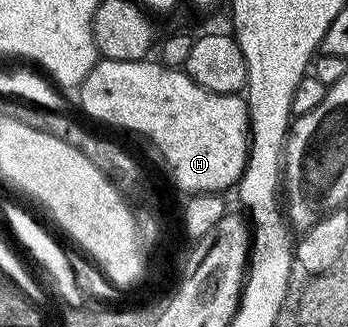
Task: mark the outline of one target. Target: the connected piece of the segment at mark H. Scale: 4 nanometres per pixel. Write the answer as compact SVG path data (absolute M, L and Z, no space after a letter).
M100 58L96 62L95 68L85 77L85 81L77 88L79 95L79 103L83 106L83 111L91 119L96 119L99 123L108 123L111 127L124 127L127 131L140 131L144 135L146 142L158 149L161 149L165 155L165 161L171 175L175 178L175 183L181 190L186 193L226 193L231 187L234 188L239 182L239 178L243 176L243 171L247 167L247 155L251 152L251 116L247 113L247 100L239 95L222 95L221 93L213 93L209 89L205 89L201 85L194 83L182 69L172 69L164 66L159 61L140 61L138 63L130 63L129 61L113 61L112 59Z

